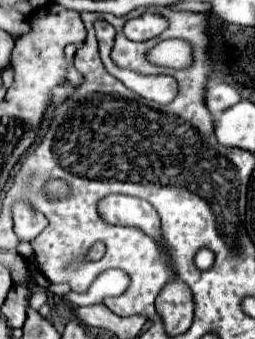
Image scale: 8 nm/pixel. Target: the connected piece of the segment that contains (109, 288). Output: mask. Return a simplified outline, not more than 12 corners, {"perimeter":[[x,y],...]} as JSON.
{"perimeter":[[107,269],[86,293],[70,291],[63,299],[77,307],[100,304],[117,297],[127,273]]}

